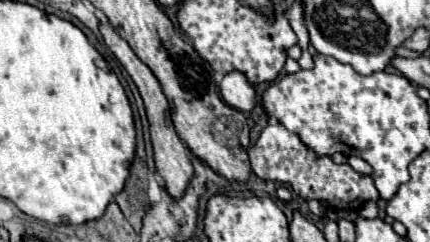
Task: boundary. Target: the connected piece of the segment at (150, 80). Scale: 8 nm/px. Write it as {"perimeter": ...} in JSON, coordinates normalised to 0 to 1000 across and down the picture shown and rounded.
{"perimeter":[[[235,79],[230,87],[230,128],[240,145],[240,169],[244,186],[263,211],[263,227],[277,244],[277,260],[291,277],[291,293],[305,310],[309,343],[319,351],[328,401],[333,401],[333,426],[337,426],[337,459],[342,459],[342,492],[347,492],[347,558],[351,558],[351,599],[356,599],[356,632],[360,632],[360,690],[370,707],[370,723],[379,731],[384,748],[384,781],[393,789],[398,814],[416,822],[440,756],[440,740],[449,731],[449,682],[440,665],[440,632],[435,632],[435,607],[430,591],[416,574],[416,558],[407,550],[402,533],[402,508],[398,508],[398,467],[393,467],[393,426],[374,376],[374,351],[365,335],[365,318],[351,302],[351,285],[309,219],[309,202],[295,186],[291,161],[277,153],[277,136],[244,87]]]}

